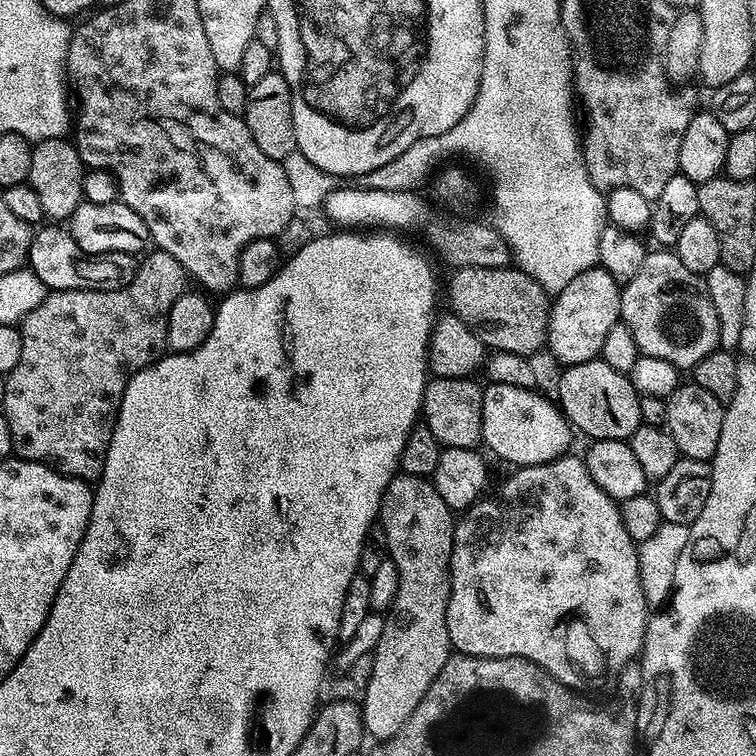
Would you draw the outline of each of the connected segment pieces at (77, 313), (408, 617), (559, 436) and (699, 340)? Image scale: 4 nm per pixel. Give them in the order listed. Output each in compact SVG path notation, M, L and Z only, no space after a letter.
M152 250L139 261L134 282L122 290L62 290L61 292L49 291L48 297L38 306L38 310L32 310L26 314L26 318L19 325L22 334L22 358L14 370L3 377L4 380L4 408L2 415L10 422L10 438L12 439L12 451L19 459L33 460L39 464L46 464L55 472L61 472L64 476L72 476L75 480L95 482L100 479L108 447L114 434L116 419L122 406L124 391L128 380L136 372L141 372L149 364L155 364L161 356L165 355L168 348L168 315L170 306L178 302L183 292L189 291L190 277L188 271L170 254L159 250Z
M398 474L390 482L390 486L386 486L386 494L380 503L378 524L386 534L388 559L394 562L394 566L398 566L398 594L394 598L392 607L387 609L386 615L384 616L382 638L378 638L378 646L376 647L376 651L372 653L373 669L370 675L370 682L362 689L362 696L364 696L364 700L362 699L362 717L364 719L365 733L369 737L373 736L373 741L383 742L392 739L393 736L397 736L403 730L404 723L408 721L410 714L414 714L418 702L422 702L426 690L430 690L434 678L438 678L442 666L446 666L448 657L453 655L454 652L452 643L450 642L450 634L446 630L446 610L448 609L450 590L452 589L452 530L454 527L454 513L452 509L446 506L446 502L442 502L442 494L438 494L438 490L432 485L431 479L423 480L417 476Z
M489 383L482 398L483 447L488 447L500 460L512 466L545 464L556 460L569 451L573 431L557 405L537 395L538 392L510 386Z
M649 251L642 262L642 270L634 274L623 285L620 293L620 319L626 326L630 326L630 334L634 334L634 342L638 342L641 354L650 358L663 358L676 368L691 370L706 354L717 351L720 339L718 338L718 314L714 311L714 302L710 302L710 294L705 277L694 274L682 266L676 257L675 251Z

